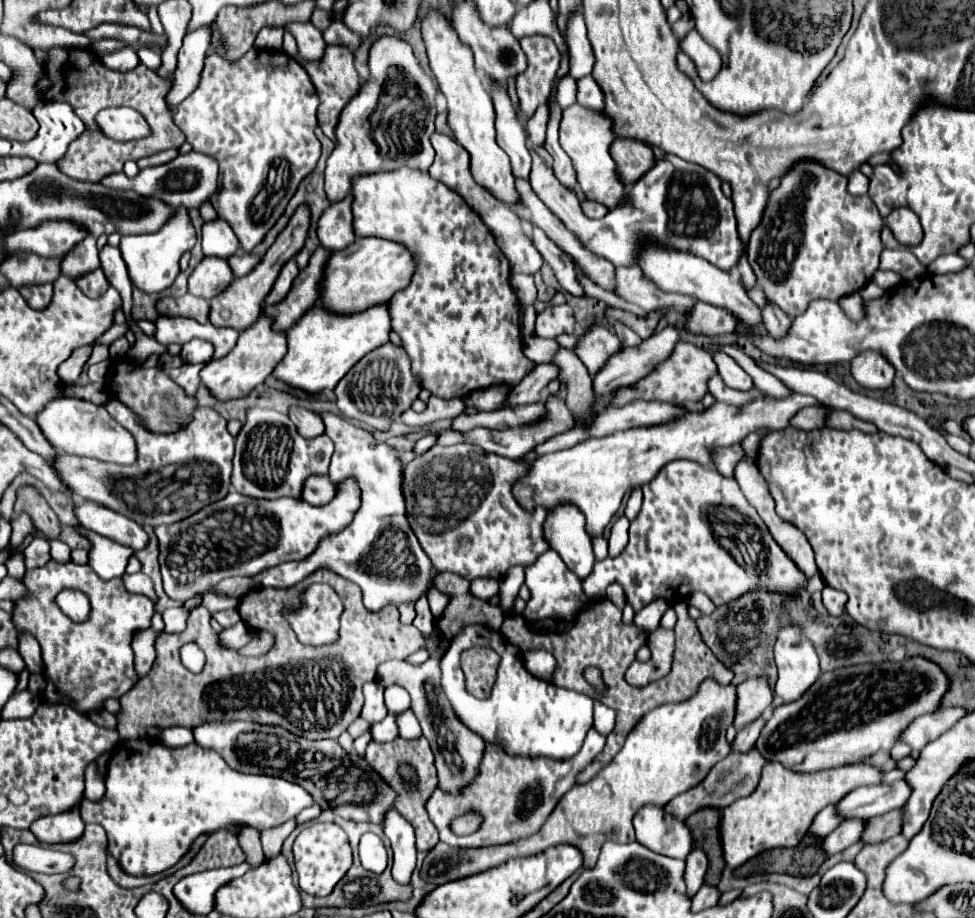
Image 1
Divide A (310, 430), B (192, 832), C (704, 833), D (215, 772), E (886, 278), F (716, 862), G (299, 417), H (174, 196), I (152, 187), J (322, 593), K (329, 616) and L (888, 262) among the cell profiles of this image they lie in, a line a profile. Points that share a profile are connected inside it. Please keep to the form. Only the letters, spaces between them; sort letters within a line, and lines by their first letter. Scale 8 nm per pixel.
A G
B D
C F
E
H I
J K
L

